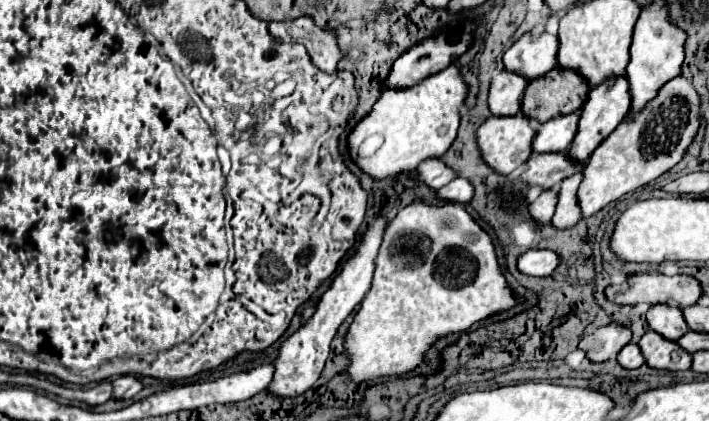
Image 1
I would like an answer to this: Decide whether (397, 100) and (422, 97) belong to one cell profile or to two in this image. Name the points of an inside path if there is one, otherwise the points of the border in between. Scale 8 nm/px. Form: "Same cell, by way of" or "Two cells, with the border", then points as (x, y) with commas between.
Same cell, by way of (416, 101)

